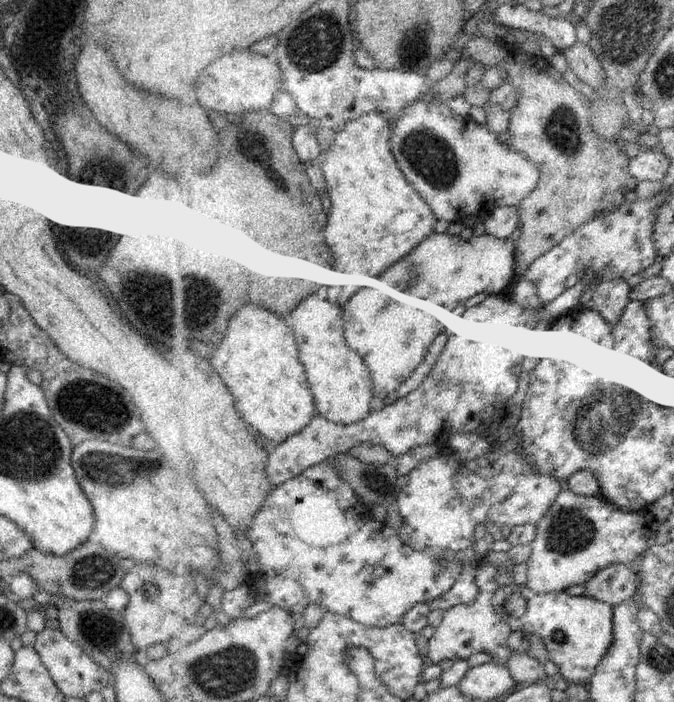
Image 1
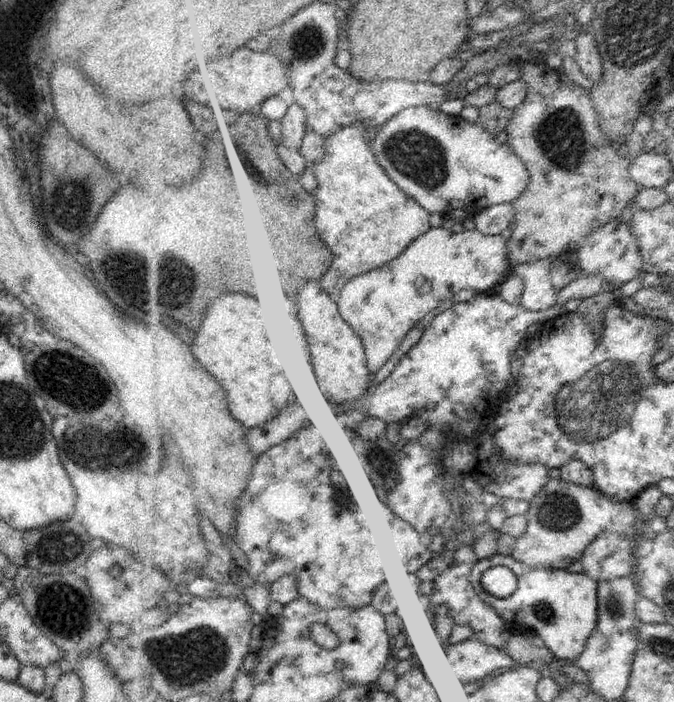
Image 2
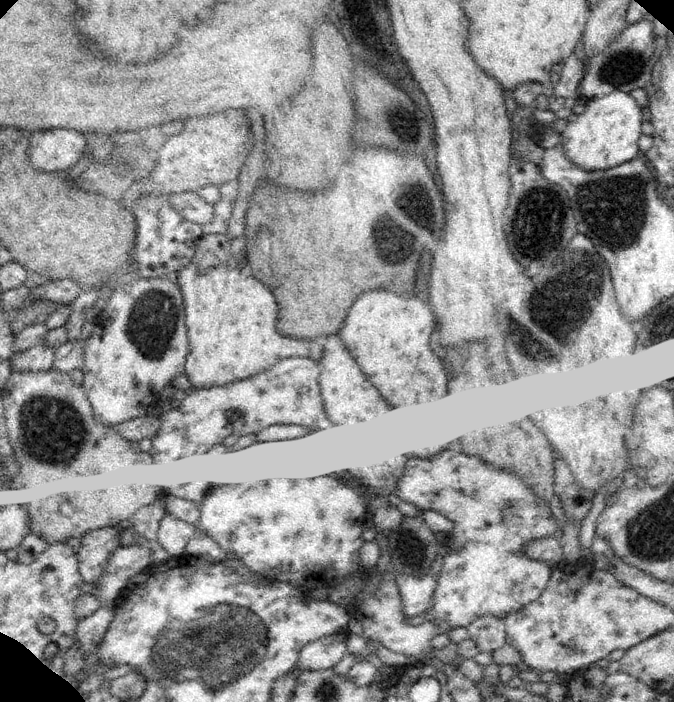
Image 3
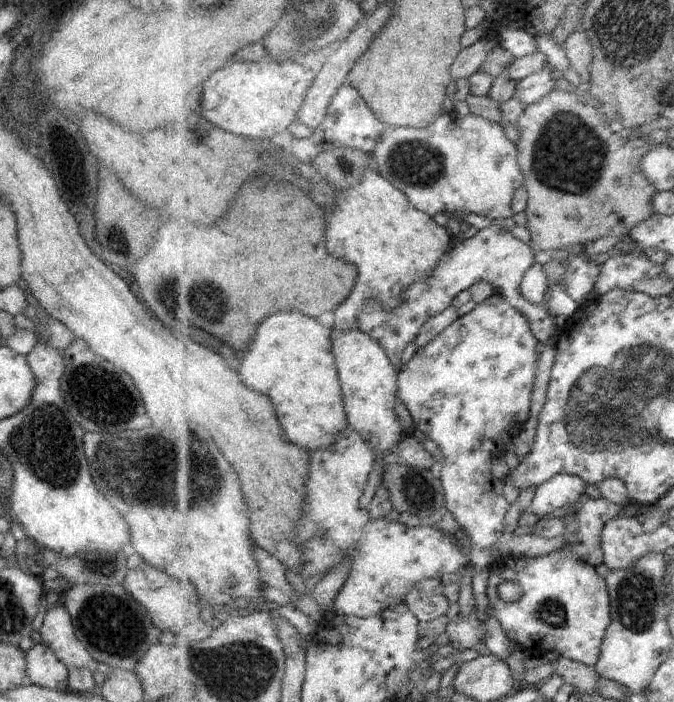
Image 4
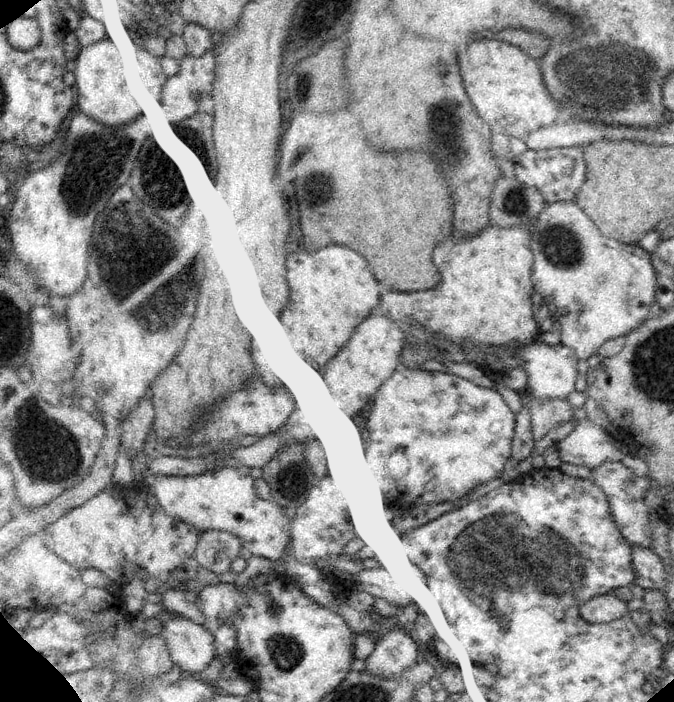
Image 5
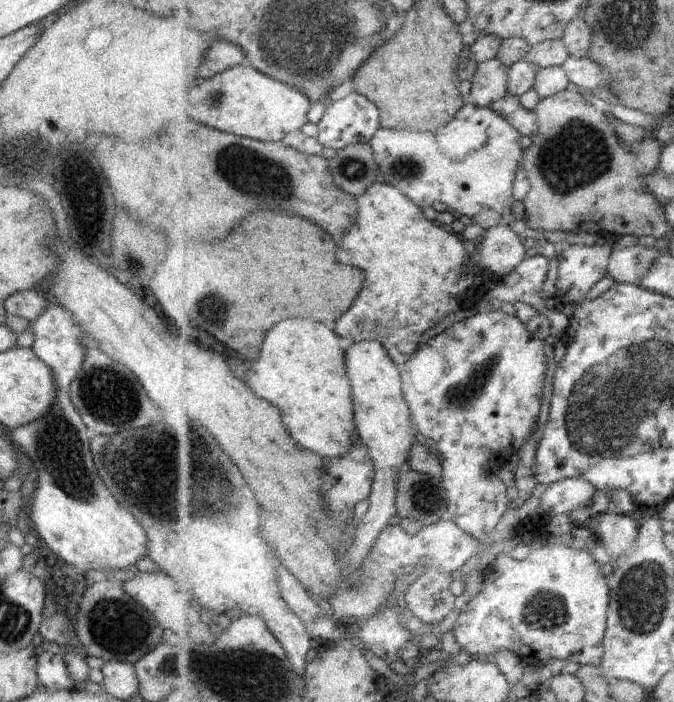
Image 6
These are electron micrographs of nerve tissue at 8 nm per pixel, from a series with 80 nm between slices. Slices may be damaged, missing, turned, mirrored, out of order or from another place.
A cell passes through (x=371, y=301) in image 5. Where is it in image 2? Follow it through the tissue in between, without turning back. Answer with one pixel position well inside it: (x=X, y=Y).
(x=242, y=346)

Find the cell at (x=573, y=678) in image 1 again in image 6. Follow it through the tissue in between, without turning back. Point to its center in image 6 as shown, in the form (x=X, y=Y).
(x=554, y=605)

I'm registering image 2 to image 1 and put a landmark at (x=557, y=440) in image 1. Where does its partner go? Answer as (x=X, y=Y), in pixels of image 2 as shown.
(x=544, y=423)

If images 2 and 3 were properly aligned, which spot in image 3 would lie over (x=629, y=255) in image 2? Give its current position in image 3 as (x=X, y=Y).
(x=91, y=568)

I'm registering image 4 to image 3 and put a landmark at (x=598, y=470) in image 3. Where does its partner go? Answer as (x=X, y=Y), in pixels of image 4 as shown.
(x=231, y=580)

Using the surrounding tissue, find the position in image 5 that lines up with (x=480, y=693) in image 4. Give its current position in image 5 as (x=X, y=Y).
(x=179, y=650)

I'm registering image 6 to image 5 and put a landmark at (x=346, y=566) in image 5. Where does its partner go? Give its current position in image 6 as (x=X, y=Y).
(x=523, y=510)

